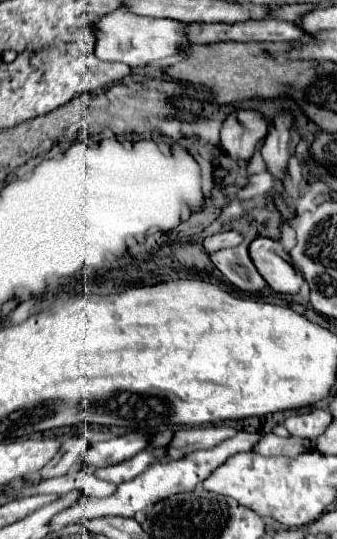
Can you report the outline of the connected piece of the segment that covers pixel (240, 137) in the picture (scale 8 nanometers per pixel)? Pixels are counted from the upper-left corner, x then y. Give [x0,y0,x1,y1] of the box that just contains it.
[220,111,268,165]

